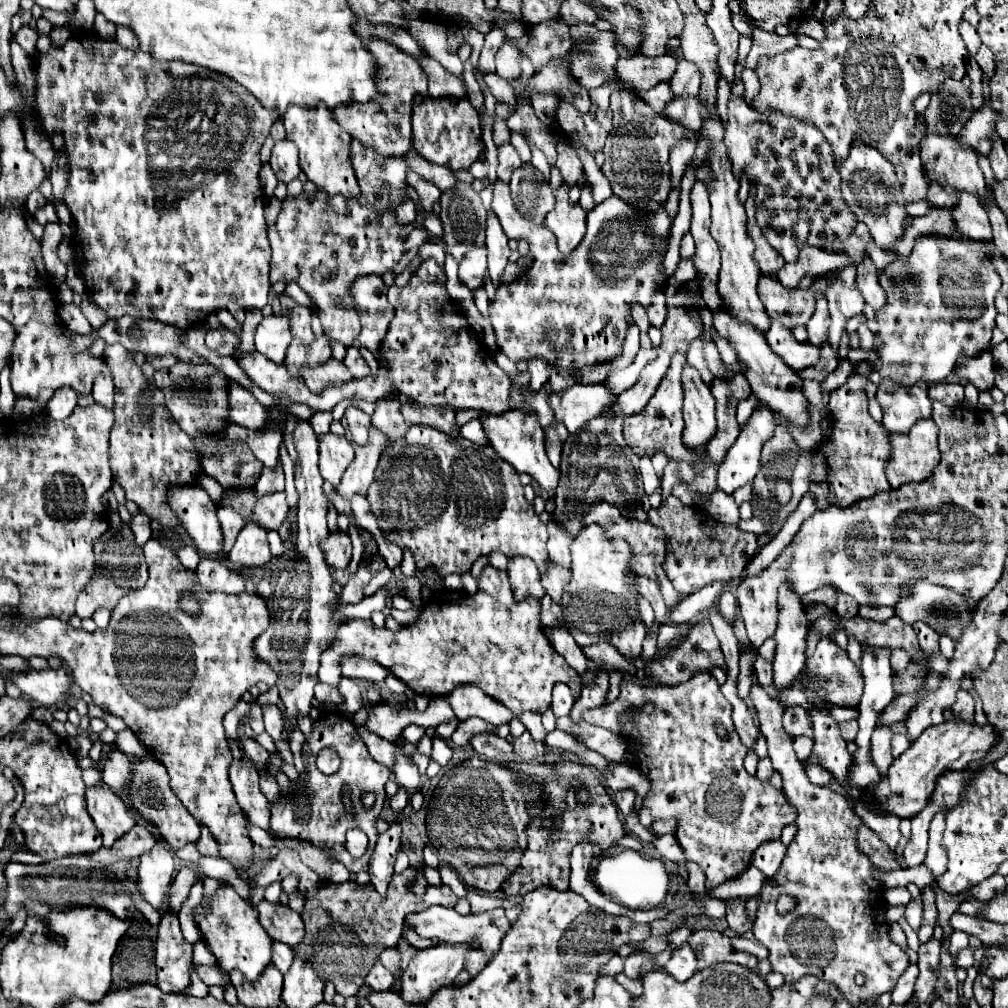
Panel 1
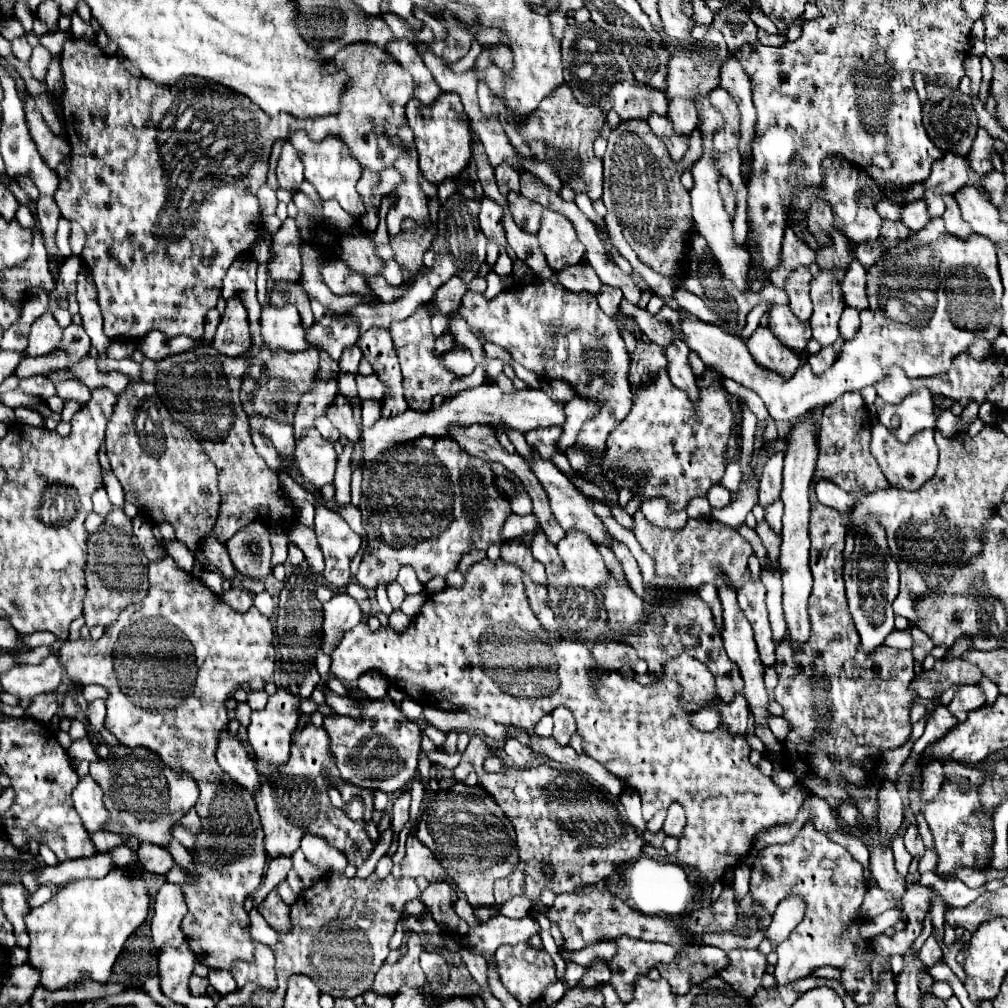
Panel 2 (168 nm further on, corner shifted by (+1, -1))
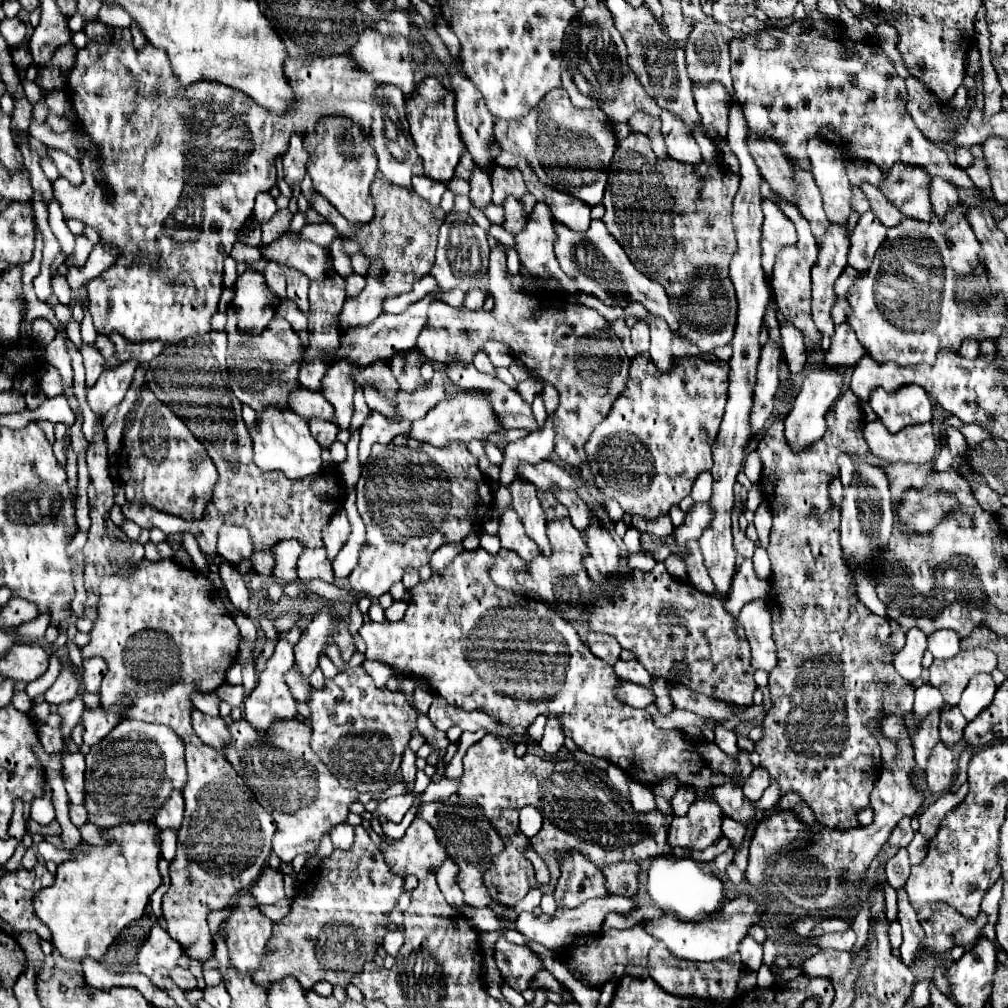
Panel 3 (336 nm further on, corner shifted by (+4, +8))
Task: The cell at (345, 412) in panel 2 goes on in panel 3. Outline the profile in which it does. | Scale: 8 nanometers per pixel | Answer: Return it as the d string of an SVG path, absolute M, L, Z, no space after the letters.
M300 387L290 393L288 403L290 403L292 411L296 411L298 415L304 415L304 419L310 419L310 417L320 417L326 421L336 419L332 405L324 399L324 395L320 391L306 391Z

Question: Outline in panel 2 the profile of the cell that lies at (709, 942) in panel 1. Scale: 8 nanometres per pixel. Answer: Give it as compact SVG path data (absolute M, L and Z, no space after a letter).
M731 950L729 960L731 966L721 974L721 978L743 998L755 996L767 966L765 956L759 950Z

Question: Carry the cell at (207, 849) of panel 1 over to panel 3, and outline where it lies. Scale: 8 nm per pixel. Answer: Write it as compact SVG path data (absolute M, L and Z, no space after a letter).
M172 793L168 803L156 813L154 823L156 823L156 827L160 831L166 831L166 829L178 831L180 825L182 825L182 817L184 817L184 799L182 799L182 793Z

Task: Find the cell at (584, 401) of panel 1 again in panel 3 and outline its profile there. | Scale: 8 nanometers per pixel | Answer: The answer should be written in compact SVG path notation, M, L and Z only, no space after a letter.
M456 391L452 397L440 401L436 407L432 407L426 413L426 417L414 421L412 429L406 435L412 439L418 439L418 441L428 441L434 447L444 447L444 445L450 445L454 441L462 441L462 443L468 443L472 439L484 441L490 433L498 431L500 427L502 427L500 417L492 409L490 397L486 393Z

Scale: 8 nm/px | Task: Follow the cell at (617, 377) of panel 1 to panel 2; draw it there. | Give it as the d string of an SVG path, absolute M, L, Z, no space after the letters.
M575 396L569 404L565 404L565 422L561 426L563 434L561 434L559 444L557 444L559 452L565 452L569 446L575 444L575 438L581 430L581 424L585 420L589 420L593 414L597 414L601 408L603 406L599 406L597 402L593 402L593 404L589 402L589 406L587 406L587 402L581 400L579 396Z

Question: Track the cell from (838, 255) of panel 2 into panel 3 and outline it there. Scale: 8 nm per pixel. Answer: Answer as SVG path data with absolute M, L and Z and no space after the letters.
M796 169L796 179L800 183L800 191L798 191L798 209L800 213L808 219L812 233L816 237L816 241L822 241L822 235L826 233L826 229L832 225L822 209L822 199L820 199L820 191L814 183L814 177L810 171L802 171Z

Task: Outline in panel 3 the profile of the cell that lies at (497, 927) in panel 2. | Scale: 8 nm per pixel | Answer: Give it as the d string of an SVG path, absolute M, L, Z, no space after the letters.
M612 895L612 897L604 897L604 899L592 899L592 901L584 901L582 905L574 907L574 909L558 909L552 917L550 915L540 915L534 917L532 913L520 913L520 917L516 919L516 929L526 935L530 941L542 943L544 947L548 947L550 951L562 951L566 949L566 945L570 947L574 943L576 937L580 935L592 935L600 931L600 925L606 917L606 913L628 913L630 909L636 909L636 905L628 899L628 897L620 897L620 895Z

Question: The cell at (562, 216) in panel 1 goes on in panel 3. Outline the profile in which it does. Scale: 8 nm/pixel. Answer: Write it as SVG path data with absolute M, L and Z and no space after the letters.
M536 203L522 233L516 235L516 251L520 261L532 275L556 277L562 285L564 271L558 265L554 253L556 239L556 219L552 217L546 203Z

